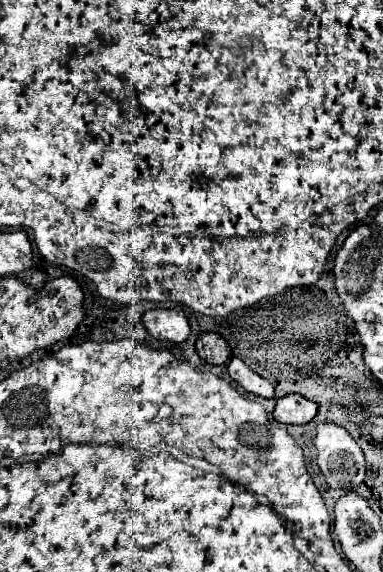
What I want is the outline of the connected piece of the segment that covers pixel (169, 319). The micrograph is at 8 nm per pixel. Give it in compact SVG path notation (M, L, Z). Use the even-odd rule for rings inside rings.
M179 307L173 309L151 309L143 315L145 329L159 341L183 343L191 335L189 321Z

